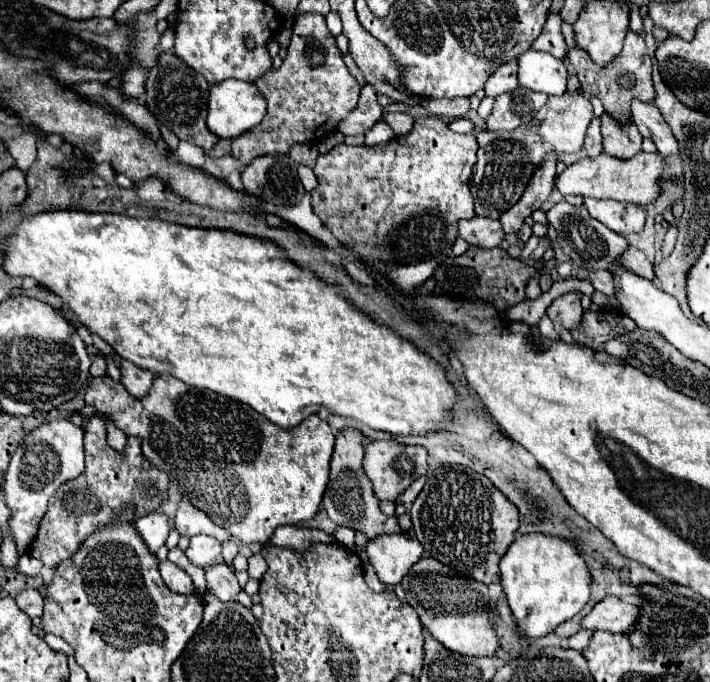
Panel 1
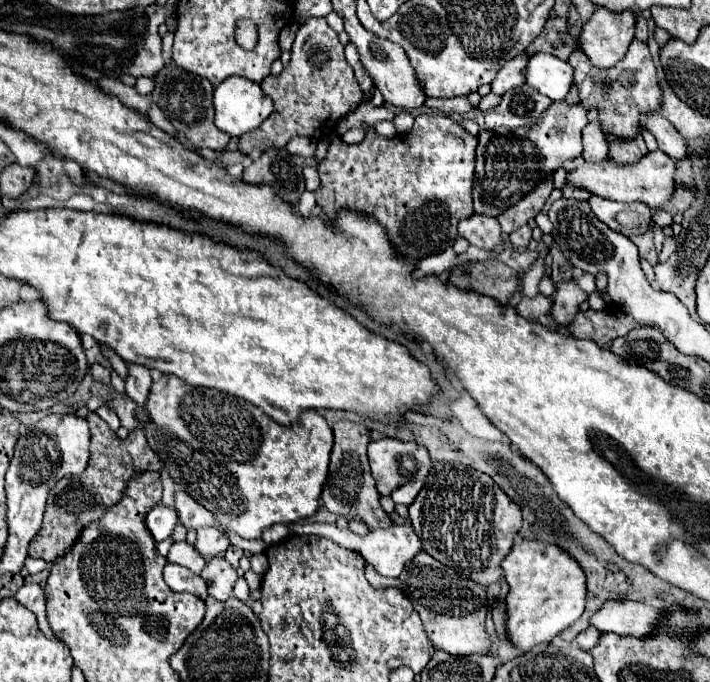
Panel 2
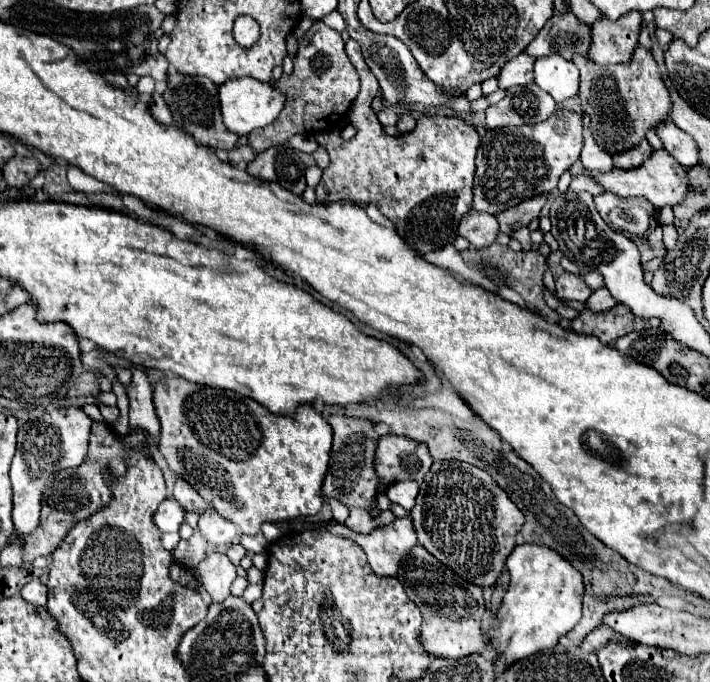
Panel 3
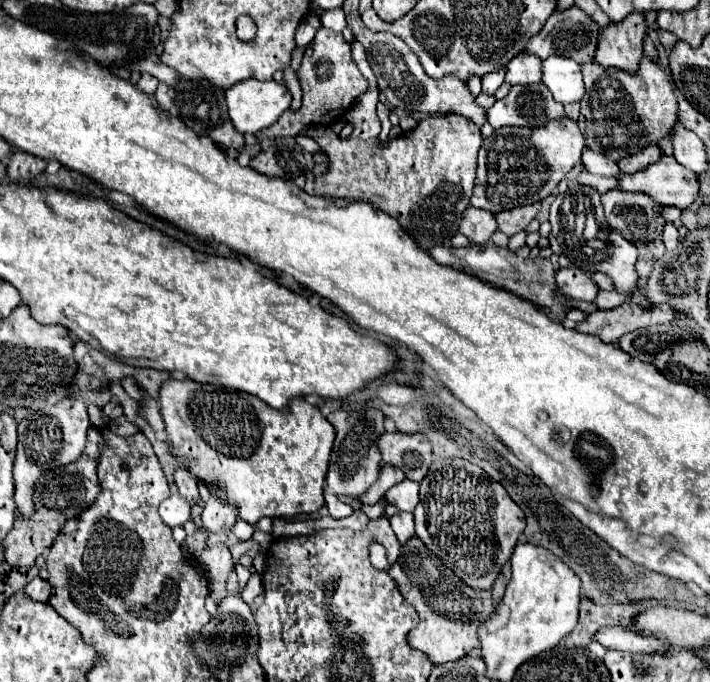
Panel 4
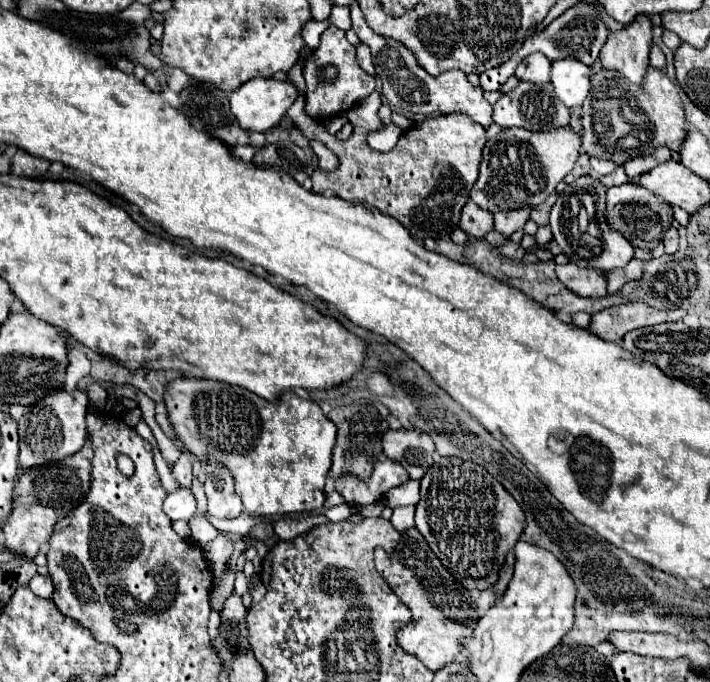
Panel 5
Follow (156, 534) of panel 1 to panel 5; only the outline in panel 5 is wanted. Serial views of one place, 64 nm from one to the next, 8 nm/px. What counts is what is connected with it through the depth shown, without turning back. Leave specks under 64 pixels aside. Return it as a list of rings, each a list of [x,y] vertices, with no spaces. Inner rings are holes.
[[[180,486],[176,492],[168,494],[164,500],[164,512],[172,520],[190,520],[196,514],[196,498],[192,488]]]

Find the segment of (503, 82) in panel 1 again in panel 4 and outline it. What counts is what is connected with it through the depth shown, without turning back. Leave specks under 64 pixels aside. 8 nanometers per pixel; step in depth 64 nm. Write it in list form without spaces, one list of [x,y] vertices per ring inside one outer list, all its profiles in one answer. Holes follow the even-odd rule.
[[[518,54],[508,62],[506,82],[510,84],[540,84],[542,82],[542,60],[530,54]]]

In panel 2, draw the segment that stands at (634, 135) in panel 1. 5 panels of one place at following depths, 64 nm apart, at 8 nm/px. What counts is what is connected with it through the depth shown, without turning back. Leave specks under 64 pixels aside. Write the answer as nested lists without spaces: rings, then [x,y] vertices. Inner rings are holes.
[[[642,136],[634,138],[634,142],[608,142],[608,146],[610,146],[610,158],[622,166],[636,164],[648,152]]]

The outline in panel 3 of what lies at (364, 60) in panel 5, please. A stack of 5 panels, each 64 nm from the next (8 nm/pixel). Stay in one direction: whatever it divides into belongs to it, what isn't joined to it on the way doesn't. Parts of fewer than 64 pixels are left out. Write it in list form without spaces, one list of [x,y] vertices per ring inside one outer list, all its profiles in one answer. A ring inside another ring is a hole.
[[[348,40],[346,52],[350,62],[356,66],[362,82],[360,94],[348,114],[350,122],[356,128],[356,136],[350,140],[342,140],[340,134],[336,132],[316,134],[316,142],[324,146],[330,156],[330,166],[324,168],[322,180],[316,186],[316,200],[318,202],[348,200],[354,204],[376,206],[386,218],[390,218],[396,224],[398,234],[420,254],[428,254],[440,246],[452,244],[458,232],[460,218],[472,208],[472,184],[474,184],[474,170],[476,170],[474,158],[480,146],[480,134],[474,130],[474,126],[466,124],[460,116],[422,116],[412,132],[400,134],[400,136],[386,136],[370,106],[374,96],[378,94],[378,82],[362,58],[360,44],[356,40]]]

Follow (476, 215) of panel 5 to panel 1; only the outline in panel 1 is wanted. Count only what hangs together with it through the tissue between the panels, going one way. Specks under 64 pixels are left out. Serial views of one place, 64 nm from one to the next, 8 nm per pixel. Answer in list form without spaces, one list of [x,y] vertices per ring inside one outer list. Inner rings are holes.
[[[474,216],[470,220],[460,222],[460,238],[464,238],[472,246],[496,248],[504,240],[504,230],[498,220]]]

